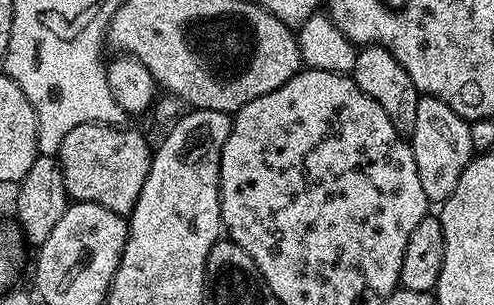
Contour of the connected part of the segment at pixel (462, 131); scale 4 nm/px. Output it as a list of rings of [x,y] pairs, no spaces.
[[[419,96],[416,123],[413,131],[408,134],[408,140],[416,159],[416,171],[420,171],[420,184],[424,187],[427,202],[444,202],[448,195],[452,195],[452,191],[456,191],[456,182],[476,153],[470,129],[471,122],[456,115],[456,111],[448,107],[448,103],[435,97]]]

